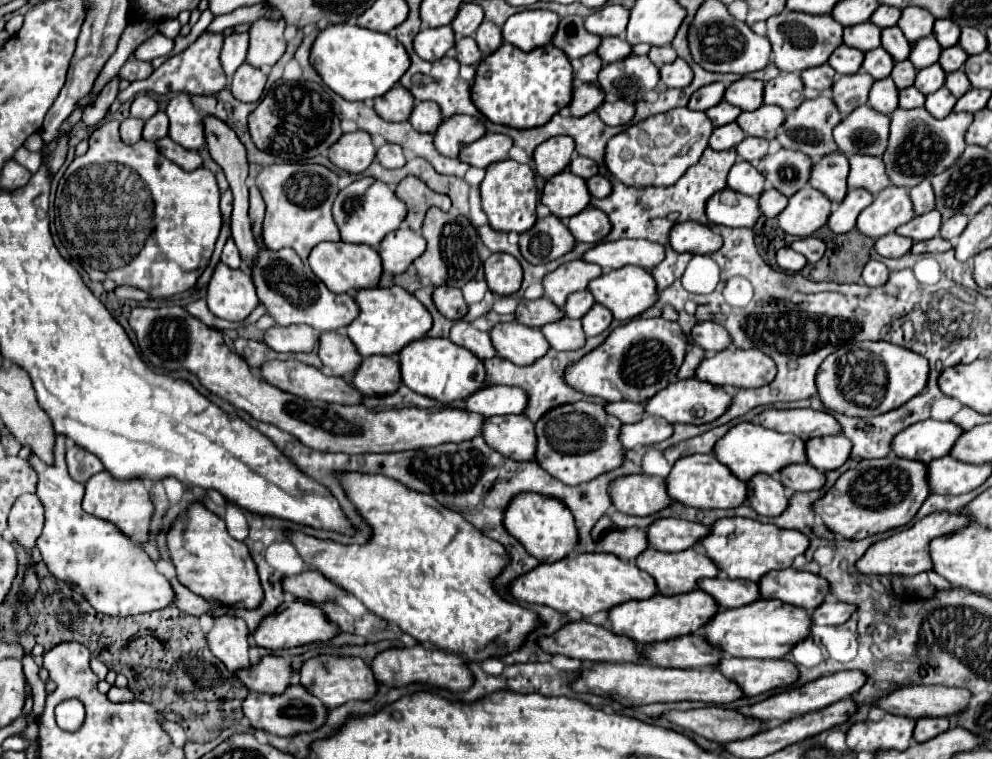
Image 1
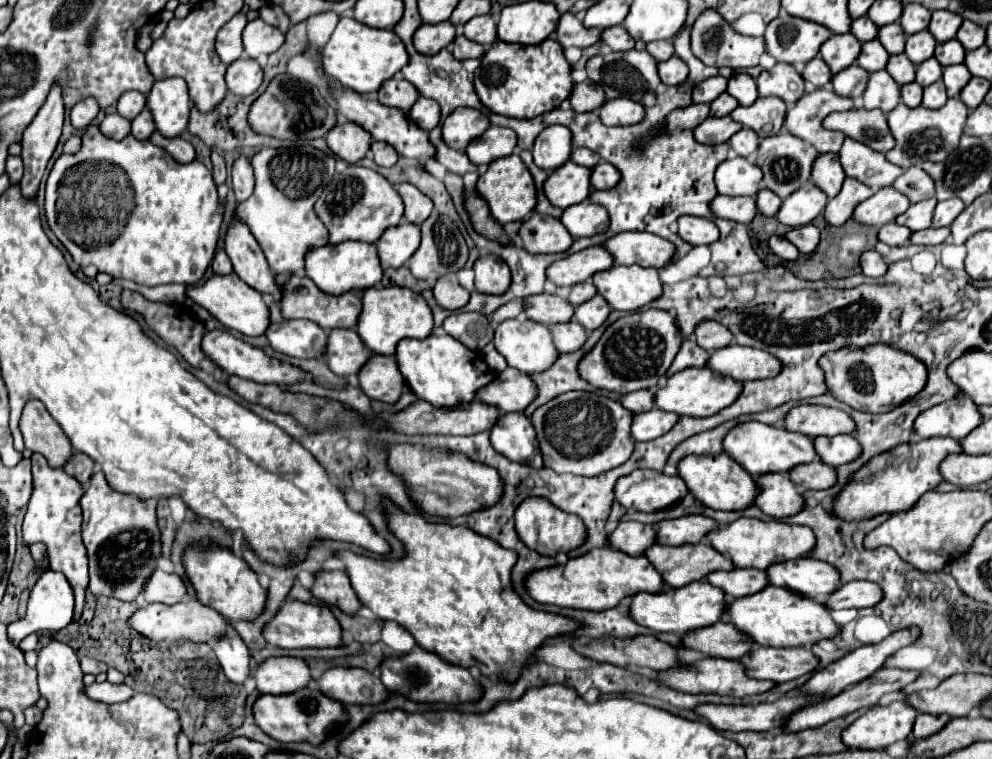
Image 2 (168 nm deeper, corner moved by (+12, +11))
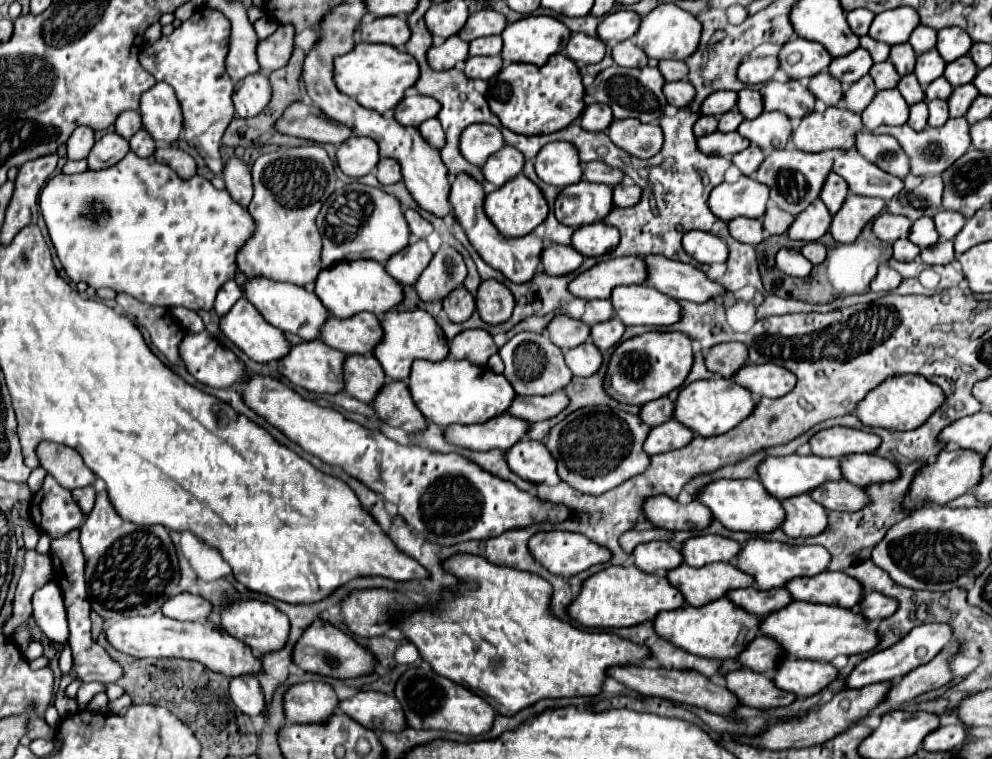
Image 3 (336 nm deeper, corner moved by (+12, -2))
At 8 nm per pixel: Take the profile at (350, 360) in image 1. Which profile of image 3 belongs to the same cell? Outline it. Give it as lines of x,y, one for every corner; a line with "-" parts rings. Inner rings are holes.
373,354
347,356
345,376
347,376
345,392
365,404
371,404
387,382
383,368

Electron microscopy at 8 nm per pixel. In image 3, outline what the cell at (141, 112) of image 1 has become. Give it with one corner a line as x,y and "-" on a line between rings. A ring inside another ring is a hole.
123,112
115,122
115,132
123,138
131,138
137,130
141,130
141,114
139,112

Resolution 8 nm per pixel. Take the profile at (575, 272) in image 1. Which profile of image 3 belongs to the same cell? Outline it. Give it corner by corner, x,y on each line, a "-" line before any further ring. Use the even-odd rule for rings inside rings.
613,258
579,274
569,290
583,300
605,300
611,298
613,288
643,284
645,280
647,264
641,258

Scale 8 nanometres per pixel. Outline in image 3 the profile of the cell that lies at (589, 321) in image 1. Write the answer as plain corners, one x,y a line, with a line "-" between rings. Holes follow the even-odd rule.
611,318
611,322
601,322
599,326
593,326
591,340
603,352
617,346
621,342
623,332
625,332
625,324
619,318

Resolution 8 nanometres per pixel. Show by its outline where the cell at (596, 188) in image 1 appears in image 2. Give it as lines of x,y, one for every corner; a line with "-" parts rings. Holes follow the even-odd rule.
597,163
591,169
591,187
593,189
611,189
619,181
619,171
611,163

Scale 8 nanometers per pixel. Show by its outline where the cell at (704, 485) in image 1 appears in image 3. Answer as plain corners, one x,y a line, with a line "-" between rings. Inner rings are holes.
717,480
705,486
699,500
711,508
713,518
717,518
729,530
741,530
749,534
769,534
781,528
785,520
785,510
777,498
773,498
759,480

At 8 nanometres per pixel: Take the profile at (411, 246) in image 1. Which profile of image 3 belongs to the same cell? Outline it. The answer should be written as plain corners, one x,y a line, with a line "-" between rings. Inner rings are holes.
417,240
407,248
403,248
399,254
395,254
395,258
389,258
385,264
385,270
387,274
391,274
391,278
401,282
403,286
415,284
421,272
431,262
431,258
433,258
433,252
429,250
427,242

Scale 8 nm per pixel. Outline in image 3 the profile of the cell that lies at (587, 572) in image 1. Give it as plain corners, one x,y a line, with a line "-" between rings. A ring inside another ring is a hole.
611,566
585,580
569,614
589,628
623,628
655,620
659,612
677,610
683,606
683,594
679,588
669,584
665,574
645,574
637,566

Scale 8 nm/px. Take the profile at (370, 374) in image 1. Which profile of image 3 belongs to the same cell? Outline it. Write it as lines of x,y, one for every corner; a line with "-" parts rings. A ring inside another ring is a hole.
387,382
387,386
377,394
373,408
383,422
403,428
407,434
427,430
427,420
413,404
405,382

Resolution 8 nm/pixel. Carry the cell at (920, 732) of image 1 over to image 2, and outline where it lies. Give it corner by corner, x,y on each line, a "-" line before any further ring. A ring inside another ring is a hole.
917,715
915,725
913,725
913,735
917,739
925,739
925,737
937,733
939,729
943,729
943,725
947,721
949,719
945,715

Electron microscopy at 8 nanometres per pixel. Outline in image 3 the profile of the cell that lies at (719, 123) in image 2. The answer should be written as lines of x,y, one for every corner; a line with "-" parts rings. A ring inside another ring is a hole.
713,132
707,136
701,136
697,140
699,148
705,154
717,154
717,156
733,156
749,146
749,140
743,138
739,132

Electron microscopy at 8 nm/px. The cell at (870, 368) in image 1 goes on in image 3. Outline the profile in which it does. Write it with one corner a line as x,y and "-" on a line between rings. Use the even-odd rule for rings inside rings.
905,374
903,378
891,378
891,382
883,382
883,386
877,386
867,394
863,402
859,402
859,408
855,410
855,416
867,424
867,426
879,426
887,430
915,430
921,424
929,420
929,416
939,410
939,406
945,402
945,392
941,386
919,378
915,374

